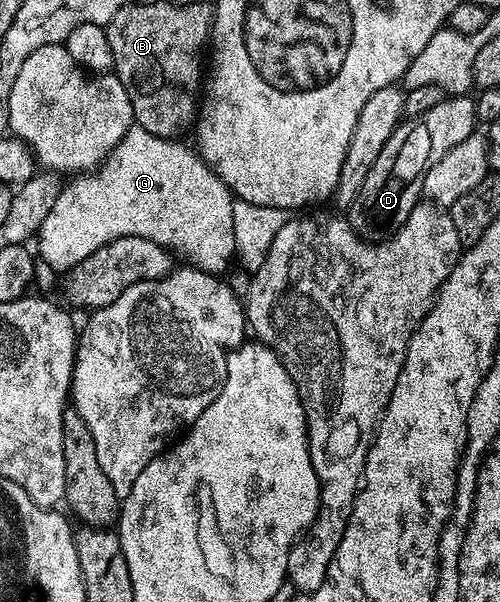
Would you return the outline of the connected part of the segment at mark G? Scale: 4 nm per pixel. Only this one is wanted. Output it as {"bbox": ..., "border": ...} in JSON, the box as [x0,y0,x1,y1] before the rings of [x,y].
{"bbox":[37,125,235,276],"border":[[[132,125],[131,130],[125,135],[117,145],[113,148],[113,152],[109,152],[107,154],[107,158],[103,163],[101,163],[98,168],[84,173],[77,182],[71,182],[62,187],[59,191],[59,195],[57,196],[57,200],[53,204],[53,208],[49,208],[49,216],[45,216],[45,220],[41,224],[41,228],[39,229],[38,235],[37,235],[37,241],[39,241],[39,254],[38,257],[41,259],[43,257],[43,262],[45,265],[48,266],[51,270],[63,270],[62,272],[69,272],[71,271],[77,264],[81,264],[81,260],[85,260],[85,256],[93,256],[93,252],[97,252],[97,248],[101,248],[105,244],[109,244],[113,240],[117,240],[118,238],[125,238],[127,236],[139,236],[141,238],[144,238],[145,240],[153,240],[153,244],[161,244],[164,248],[164,251],[170,252],[172,250],[175,254],[180,254],[181,257],[183,257],[183,260],[186,260],[190,265],[194,266],[197,270],[204,270],[207,274],[214,274],[216,276],[222,275],[224,272],[223,269],[226,268],[227,265],[230,264],[230,262],[233,262],[233,259],[235,258],[235,237],[233,236],[233,195],[231,193],[231,189],[224,184],[220,178],[218,178],[214,172],[212,172],[211,169],[207,166],[207,163],[203,161],[202,158],[199,157],[198,153],[194,149],[191,150],[187,146],[182,146],[182,141],[179,140],[168,140],[165,138],[158,138],[157,136],[153,136],[151,132],[145,132],[141,129],[140,126]]]}

